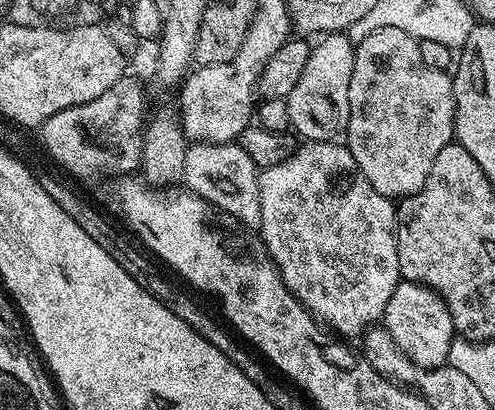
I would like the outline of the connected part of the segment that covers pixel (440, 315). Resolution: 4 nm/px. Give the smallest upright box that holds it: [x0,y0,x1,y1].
[383,283,455,368]

